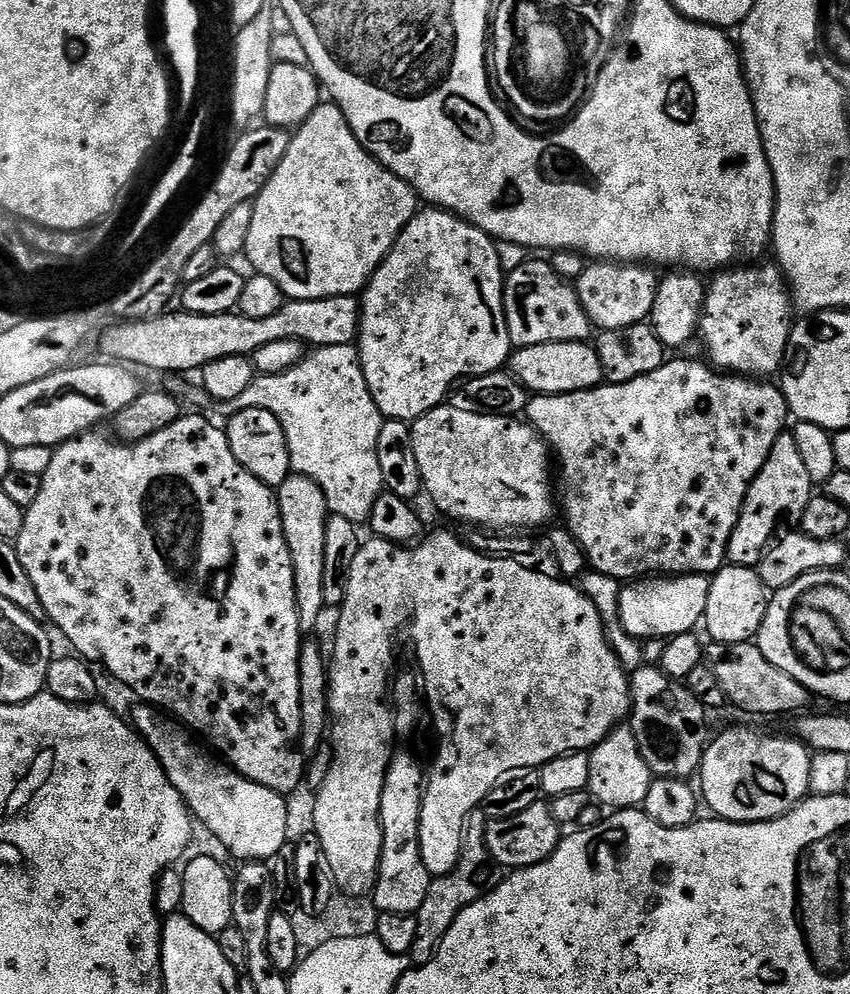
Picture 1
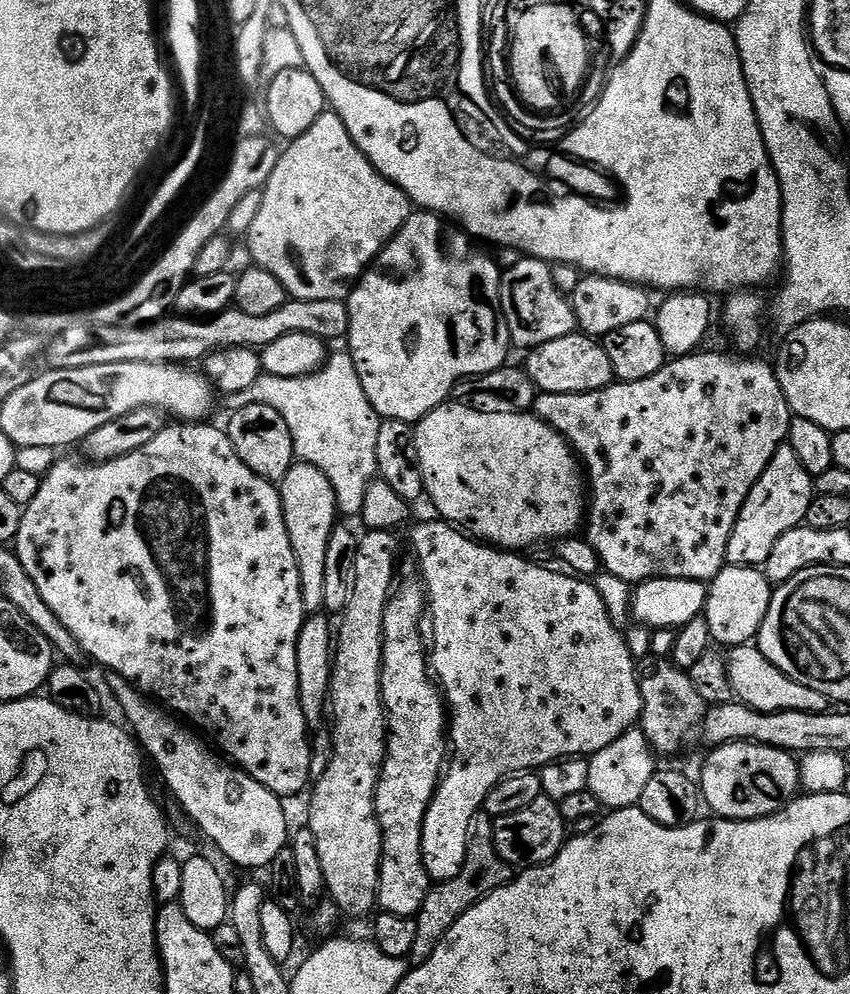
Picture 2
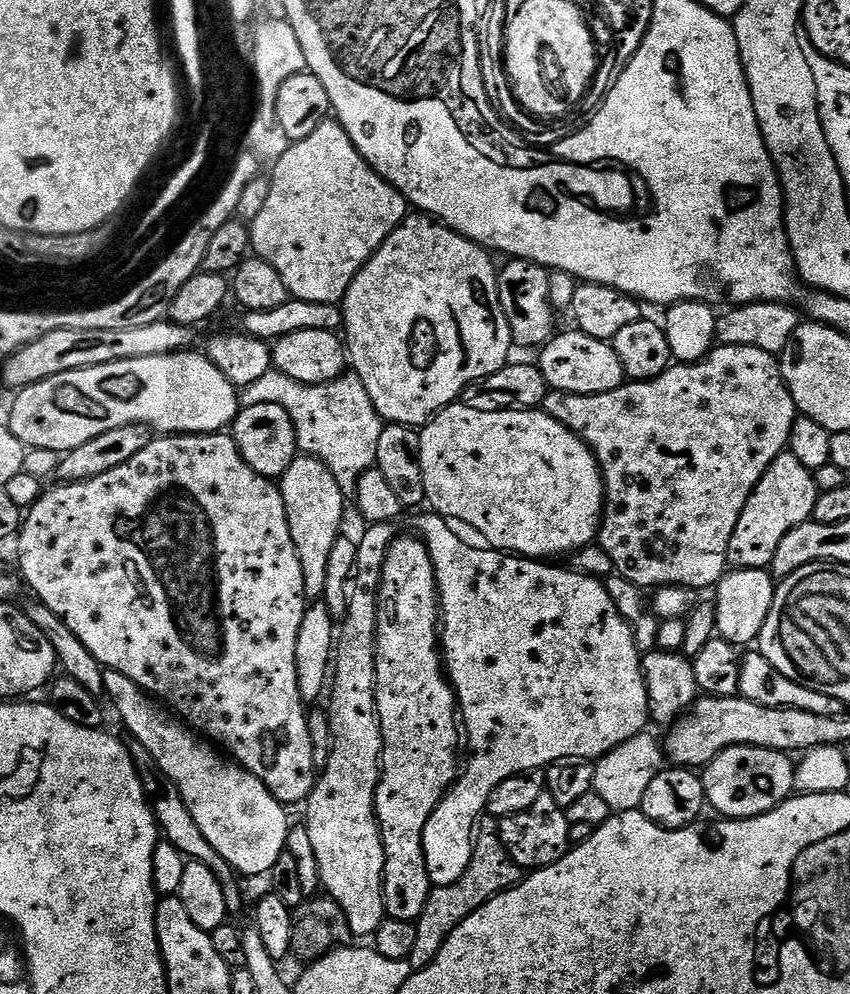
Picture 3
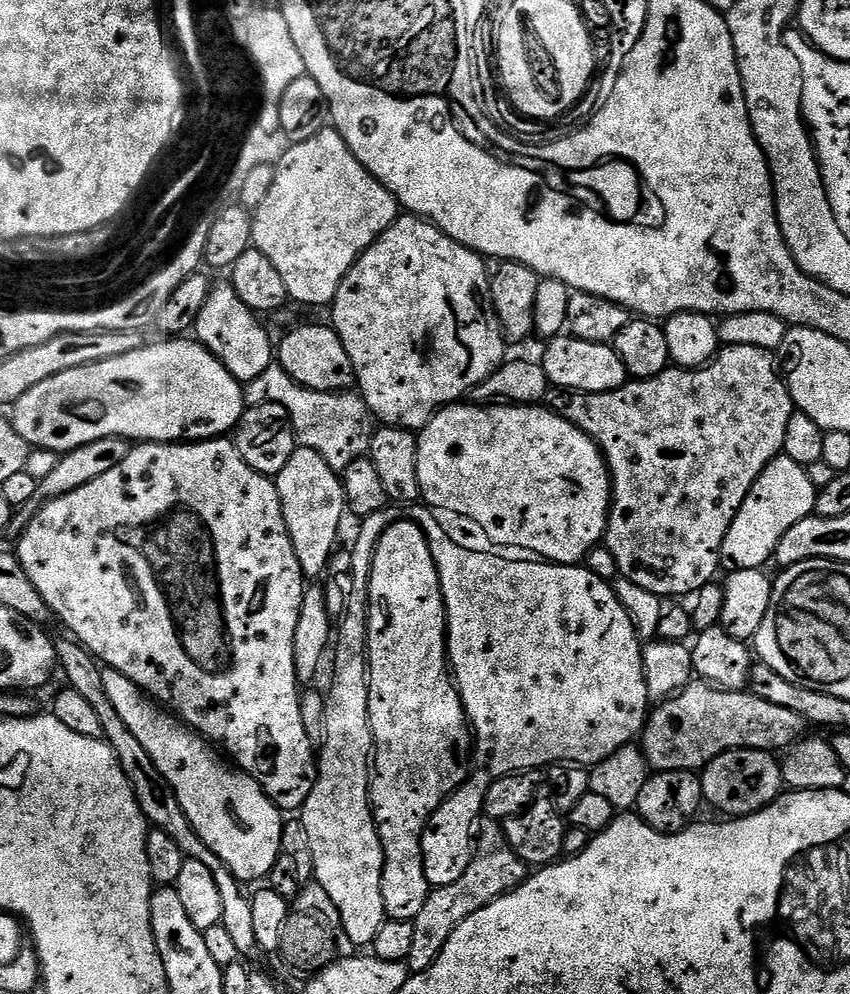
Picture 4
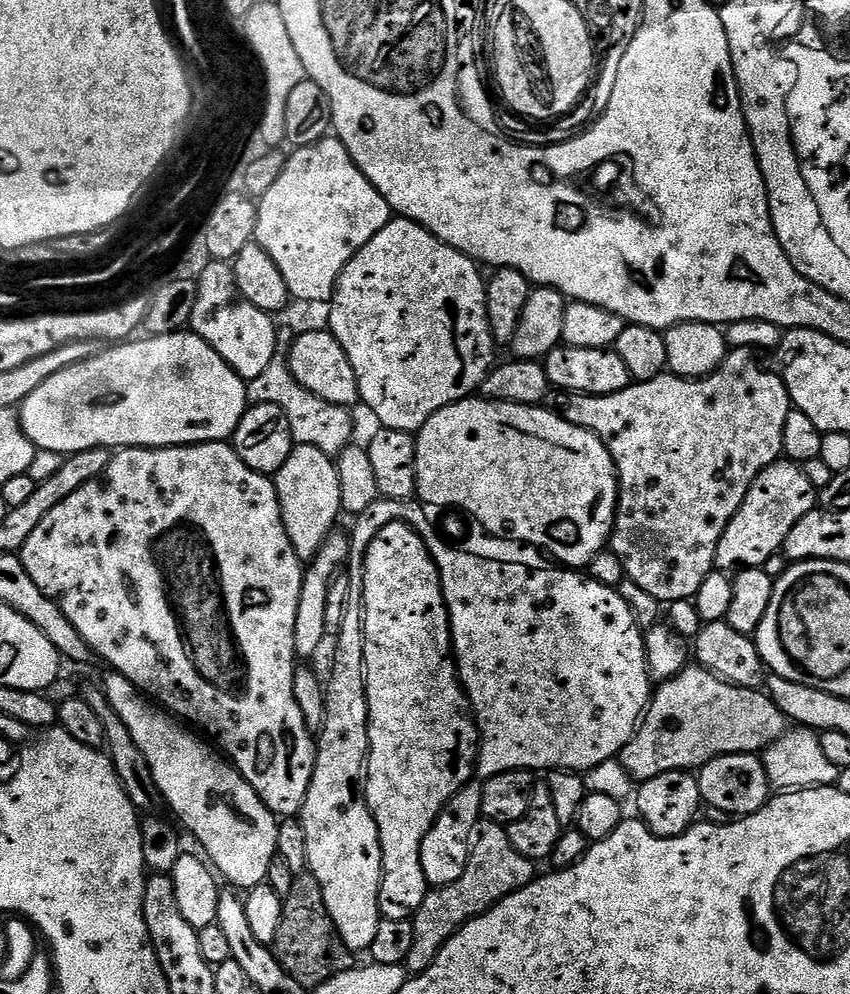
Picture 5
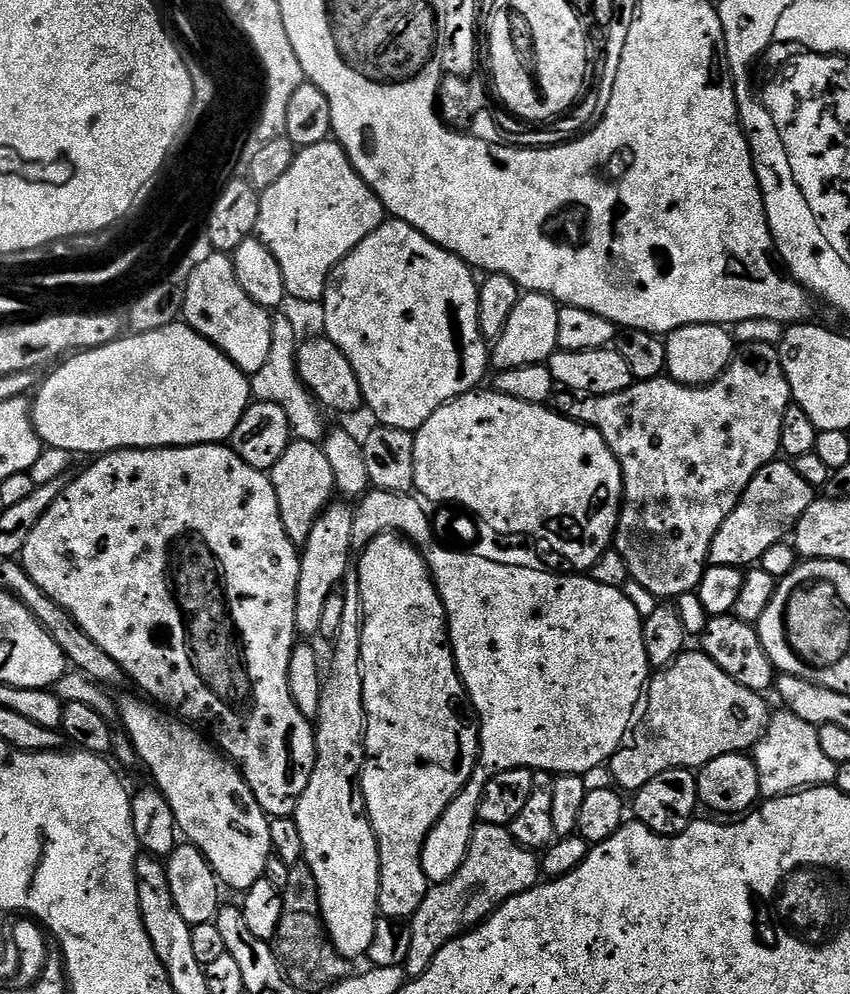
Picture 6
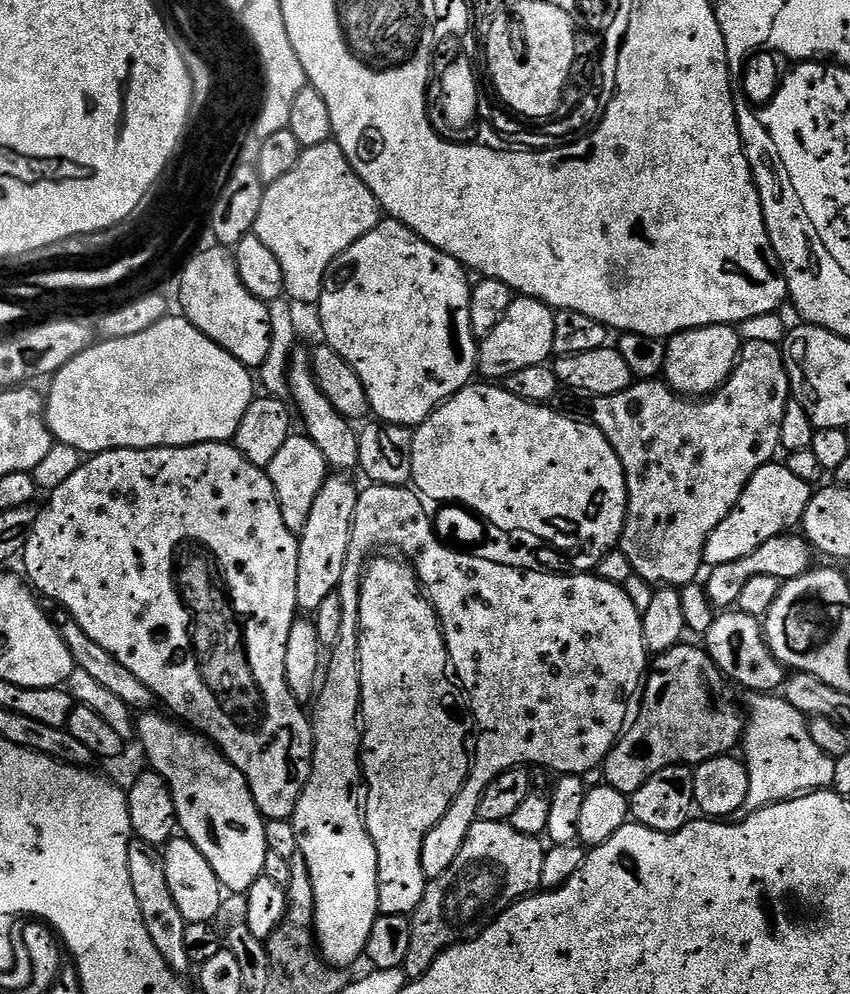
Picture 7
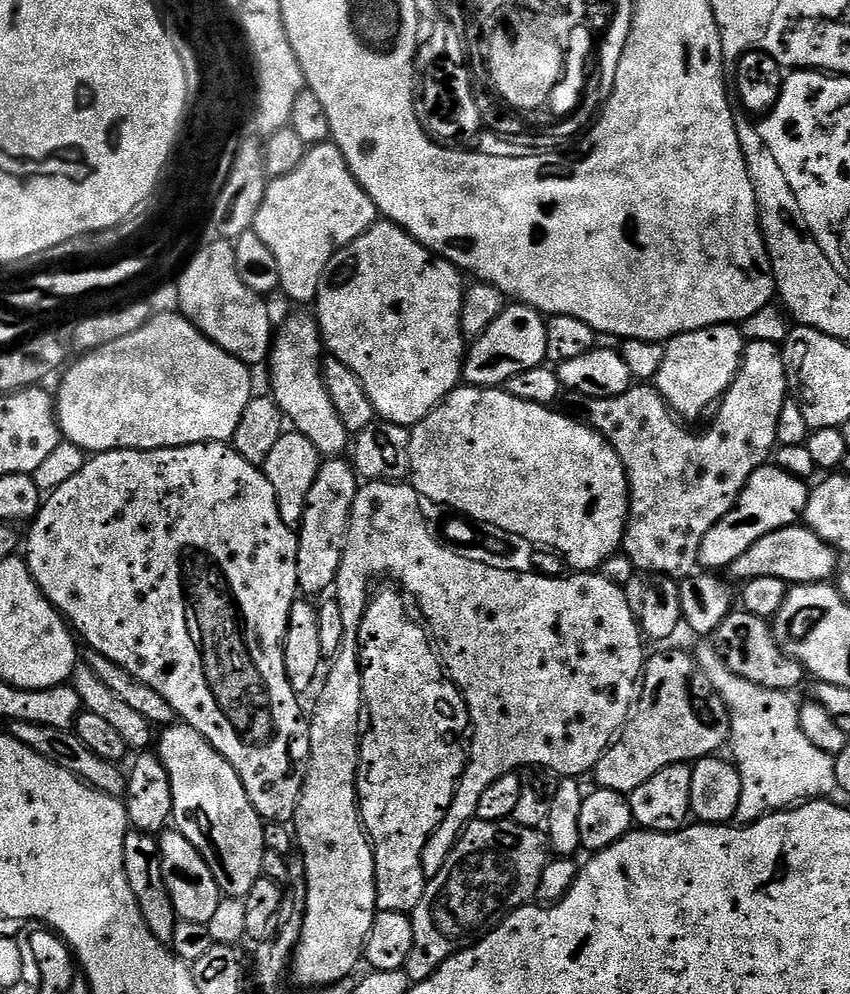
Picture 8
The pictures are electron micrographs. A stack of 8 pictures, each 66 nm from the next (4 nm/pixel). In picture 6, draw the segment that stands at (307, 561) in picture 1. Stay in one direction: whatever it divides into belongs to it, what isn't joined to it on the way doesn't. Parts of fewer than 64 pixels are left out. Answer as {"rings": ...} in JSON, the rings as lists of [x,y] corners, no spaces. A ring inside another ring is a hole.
{"rings":[[[293,439],[286,454],[270,469],[274,494],[278,494],[278,510],[282,514],[282,526],[297,546],[307,542],[315,520],[324,512],[336,492],[334,474],[326,459],[323,447],[314,440]]]}

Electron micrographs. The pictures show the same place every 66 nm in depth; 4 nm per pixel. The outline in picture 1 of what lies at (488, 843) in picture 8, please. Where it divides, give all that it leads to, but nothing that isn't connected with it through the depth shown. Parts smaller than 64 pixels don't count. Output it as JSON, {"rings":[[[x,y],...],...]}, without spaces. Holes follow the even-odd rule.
{"rings":[[[476,819],[467,821],[462,847],[459,849],[455,864],[451,865],[445,876],[437,875],[433,879],[430,890],[426,890],[426,902],[422,902],[422,906],[414,914],[418,922],[418,934],[414,934],[414,946],[410,953],[413,965],[429,964],[434,959],[436,947],[442,942],[446,930],[450,930],[454,918],[458,918],[458,914],[466,906],[482,898],[493,883],[494,861],[489,856],[488,847],[484,841],[486,824],[483,819],[480,819],[481,821]]]}

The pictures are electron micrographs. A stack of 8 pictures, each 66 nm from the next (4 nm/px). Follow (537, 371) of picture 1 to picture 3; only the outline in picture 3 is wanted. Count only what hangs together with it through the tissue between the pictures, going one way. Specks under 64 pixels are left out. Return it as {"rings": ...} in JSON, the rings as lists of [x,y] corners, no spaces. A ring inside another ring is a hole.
{"rings":[[[569,330],[553,335],[547,344],[539,349],[538,367],[549,389],[569,392],[575,396],[593,396],[606,394],[625,383],[626,377],[618,356],[614,354],[611,343],[607,340],[590,338],[586,334]]]}

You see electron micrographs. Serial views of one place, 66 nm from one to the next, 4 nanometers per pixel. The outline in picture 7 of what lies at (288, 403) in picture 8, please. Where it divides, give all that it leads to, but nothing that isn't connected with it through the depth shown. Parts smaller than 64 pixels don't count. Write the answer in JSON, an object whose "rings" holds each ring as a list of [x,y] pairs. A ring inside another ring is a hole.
{"rings":[[[307,351],[291,353],[288,366],[288,390],[294,408],[294,403],[296,403],[295,411],[298,416],[298,411],[300,411],[300,416],[304,419],[303,431],[314,442],[314,446],[318,446],[318,450],[322,450],[322,458],[326,458],[329,469],[340,474],[351,473],[351,468],[355,469],[360,463],[360,438],[357,429],[354,427],[353,421],[338,414],[338,410],[334,410],[334,406],[330,406],[326,394],[322,394],[316,376],[312,372],[311,355]]]}

